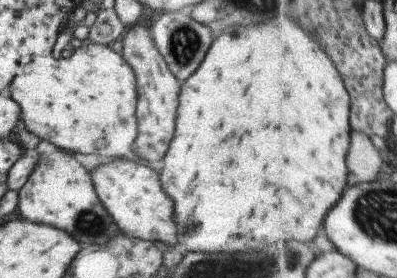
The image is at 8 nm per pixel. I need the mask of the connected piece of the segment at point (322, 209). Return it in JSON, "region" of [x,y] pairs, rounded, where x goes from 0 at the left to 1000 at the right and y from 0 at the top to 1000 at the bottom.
{"region":[[[703,61],[632,97],[577,97],[547,137],[534,140],[486,270],[453,302],[441,399],[441,478],[421,550],[406,568],[411,601],[398,626],[406,680],[436,723],[436,795],[446,809],[443,885],[471,906],[622,910],[688,874],[783,874],[804,845],[804,824],[816,817],[824,766],[859,723],[882,669],[877,565],[879,543],[887,540],[889,471],[879,450],[879,399],[879,327],[869,320],[869,299],[849,241],[804,169],[804,155],[783,140],[738,68]]]}

